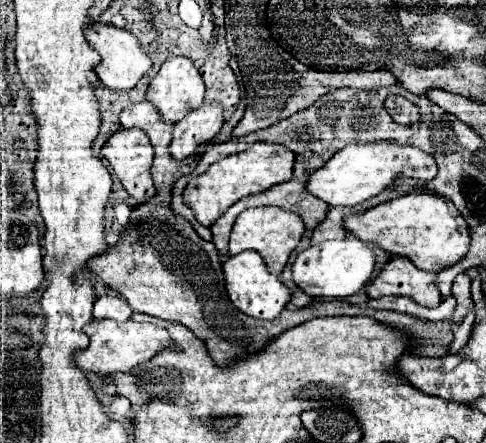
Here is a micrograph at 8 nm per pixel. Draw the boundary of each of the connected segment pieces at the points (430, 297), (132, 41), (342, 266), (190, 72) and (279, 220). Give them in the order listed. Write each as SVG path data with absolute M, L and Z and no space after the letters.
M391 258L367 286L367 296L409 296L425 308L437 308L441 304L435 274L415 268L407 258Z
M89 20L85 36L87 36L87 40L91 42L91 46L101 56L101 62L97 64L95 72L99 76L99 80L107 88L113 88L113 90L131 90L151 70L149 56L139 48L139 42L137 42L137 38L131 32L115 28L115 26L109 26L109 24L99 24L99 22Z
M351 236L329 240L303 250L293 262L293 282L311 298L347 298L357 294L373 276L375 256L367 242Z
M175 56L175 58L165 60L159 74L149 82L145 100L149 100L155 106L155 110L161 114L161 118L167 124L175 124L183 116L187 116L189 112L197 110L203 104L203 94L205 94L205 84L199 70L193 66L189 58Z
M249 208L249 210L241 212L233 224L229 256L235 256L243 250L255 250L263 256L269 272L279 276L287 264L289 254L293 252L293 248L301 240L303 232L305 232L303 220L299 216L295 216L293 212L287 212L281 208Z

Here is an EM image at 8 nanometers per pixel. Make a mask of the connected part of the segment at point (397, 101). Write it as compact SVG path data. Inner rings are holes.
M389 96L385 100L385 110L393 116L393 120L401 126L413 126L419 122L419 110L413 102L403 96Z

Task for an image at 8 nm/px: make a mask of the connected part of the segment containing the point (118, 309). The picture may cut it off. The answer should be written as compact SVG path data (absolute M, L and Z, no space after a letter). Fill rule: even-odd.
M101 296L93 304L93 318L97 318L97 320L109 318L115 322L125 322L131 318L131 314L133 314L133 310L129 308L129 304L117 296Z

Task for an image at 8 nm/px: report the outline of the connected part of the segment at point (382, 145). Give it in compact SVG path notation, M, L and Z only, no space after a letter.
M373 142L373 144L351 144L349 148L339 150L321 170L313 172L307 180L307 192L315 198L327 202L329 206L355 206L363 200L377 196L385 190L397 176L433 180L437 174L437 166L433 156L419 148L399 146L389 142Z

